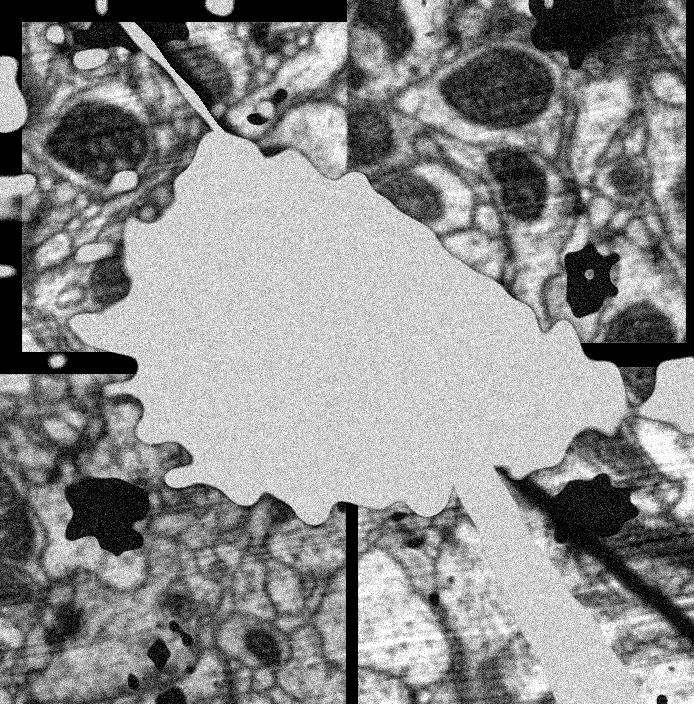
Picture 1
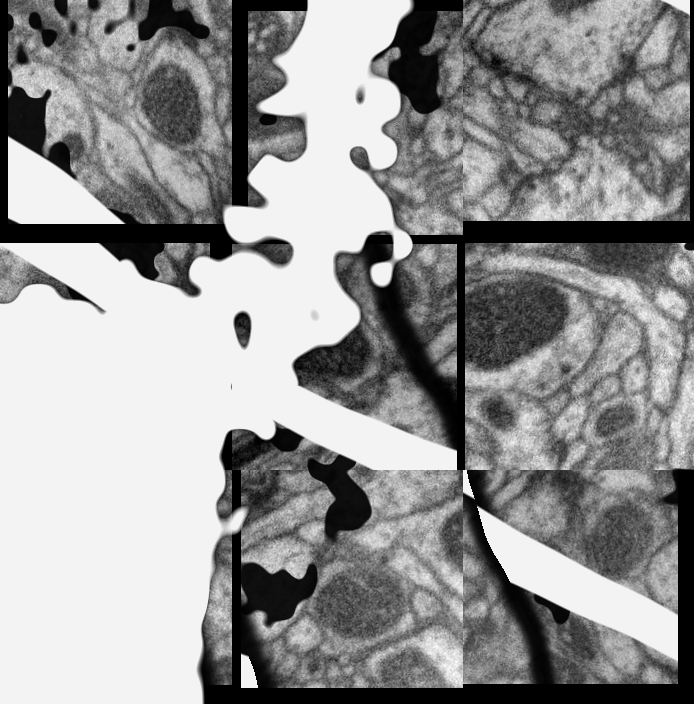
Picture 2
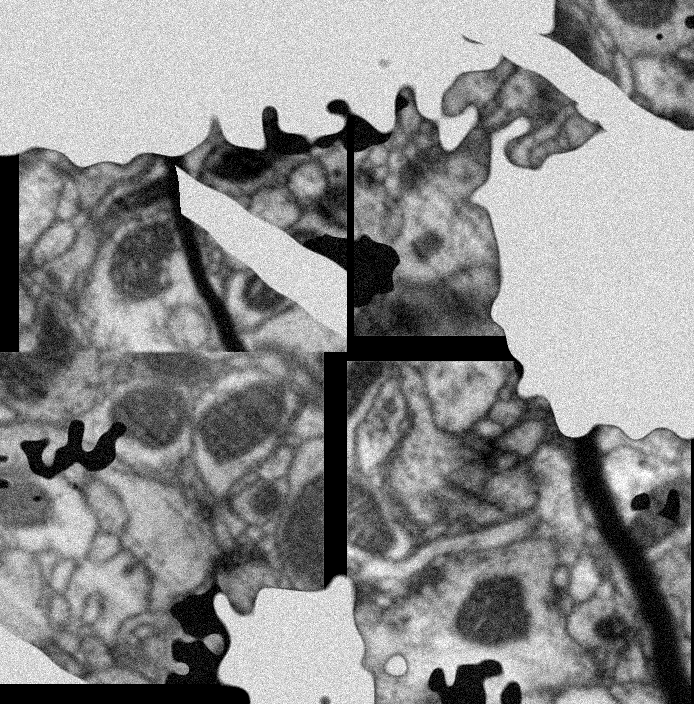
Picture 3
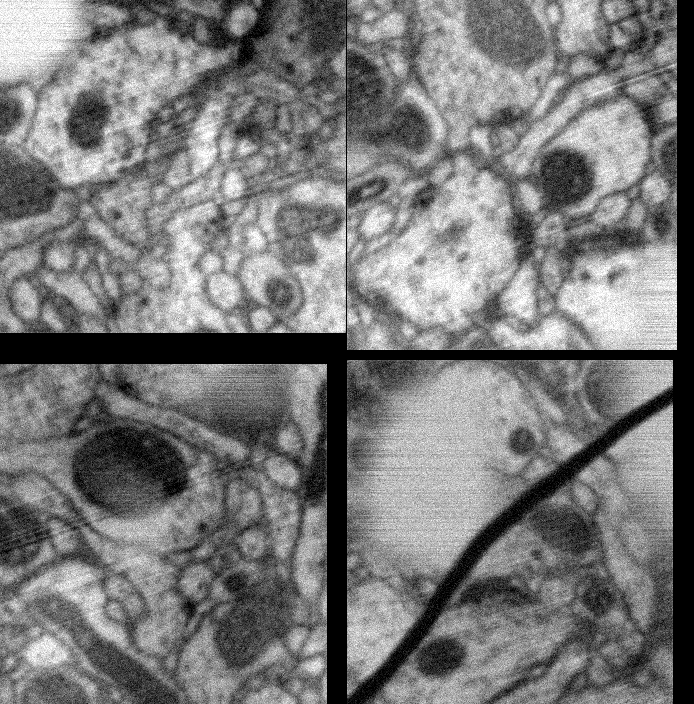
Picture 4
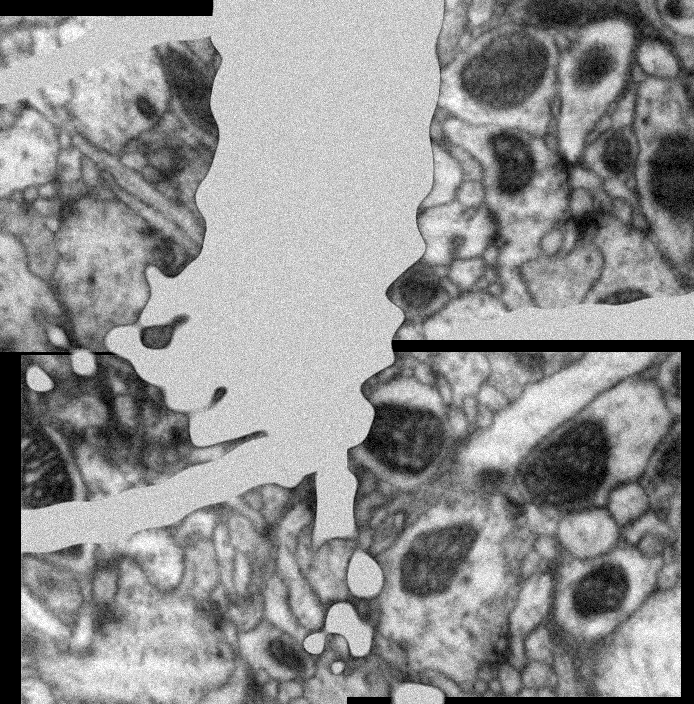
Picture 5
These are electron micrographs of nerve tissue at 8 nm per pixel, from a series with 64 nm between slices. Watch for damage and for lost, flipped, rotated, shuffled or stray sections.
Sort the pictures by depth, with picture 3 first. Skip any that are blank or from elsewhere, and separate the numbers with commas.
3, 5, 1, 2, 4

